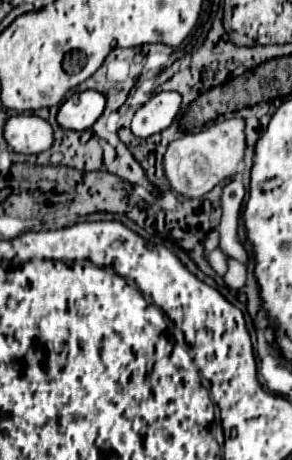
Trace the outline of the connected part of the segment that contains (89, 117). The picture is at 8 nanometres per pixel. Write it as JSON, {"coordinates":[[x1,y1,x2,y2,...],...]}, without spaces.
{"coordinates":[[95,90,75,92,61,104,57,112,57,122,65,130,81,132,93,126,95,120,103,114,103,110,105,110,105,96,101,92]]}

